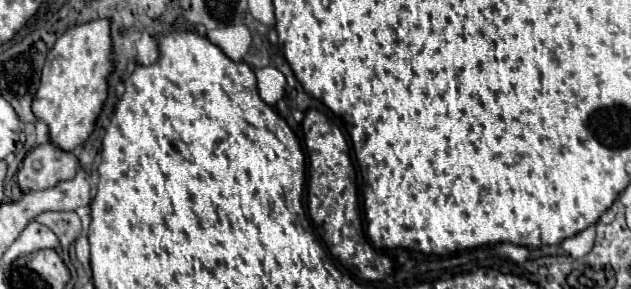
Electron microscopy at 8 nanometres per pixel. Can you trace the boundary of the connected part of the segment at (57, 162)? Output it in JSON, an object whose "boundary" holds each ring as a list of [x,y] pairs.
{"boundary":[[[50,141],[34,147],[18,171],[18,183],[24,191],[50,189],[62,181],[68,181],[76,175],[78,159],[74,153],[60,151]]]}

